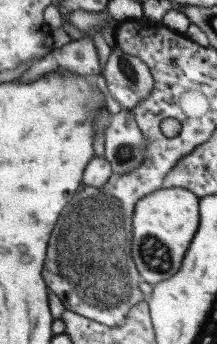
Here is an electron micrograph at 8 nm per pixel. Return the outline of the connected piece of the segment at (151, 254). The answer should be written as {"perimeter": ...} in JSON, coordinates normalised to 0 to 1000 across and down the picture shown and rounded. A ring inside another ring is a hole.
{"perimeter":[[[747,544],[622,590],[604,640],[599,744],[650,811],[700,828],[788,805],[825,782],[912,660],[912,573],[871,549]]]}

